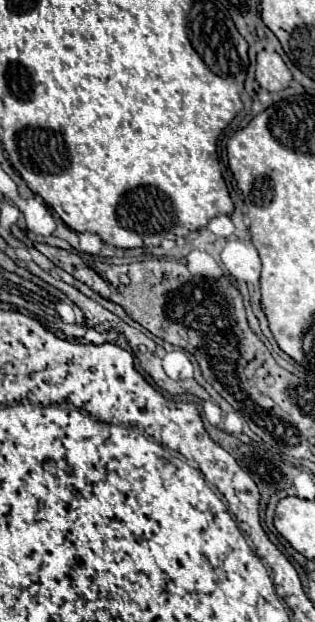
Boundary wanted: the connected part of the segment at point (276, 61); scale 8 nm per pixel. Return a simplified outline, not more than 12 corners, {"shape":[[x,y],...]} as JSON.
{"shape":[[277,52],[257,54],[261,88],[281,92],[293,80]]}

